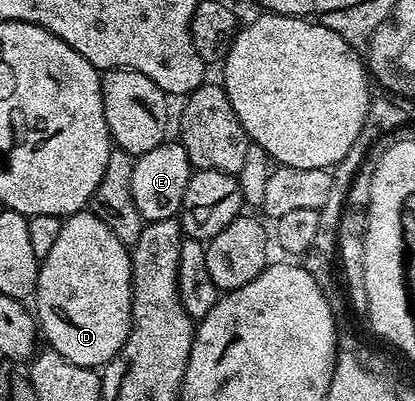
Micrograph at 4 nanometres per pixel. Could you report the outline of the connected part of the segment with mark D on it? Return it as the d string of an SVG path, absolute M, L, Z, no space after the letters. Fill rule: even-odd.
M95 214L69 215L56 244L38 267L36 321L41 337L50 341L49 349L60 352L72 364L105 367L118 357L130 335L133 295L130 250Z

